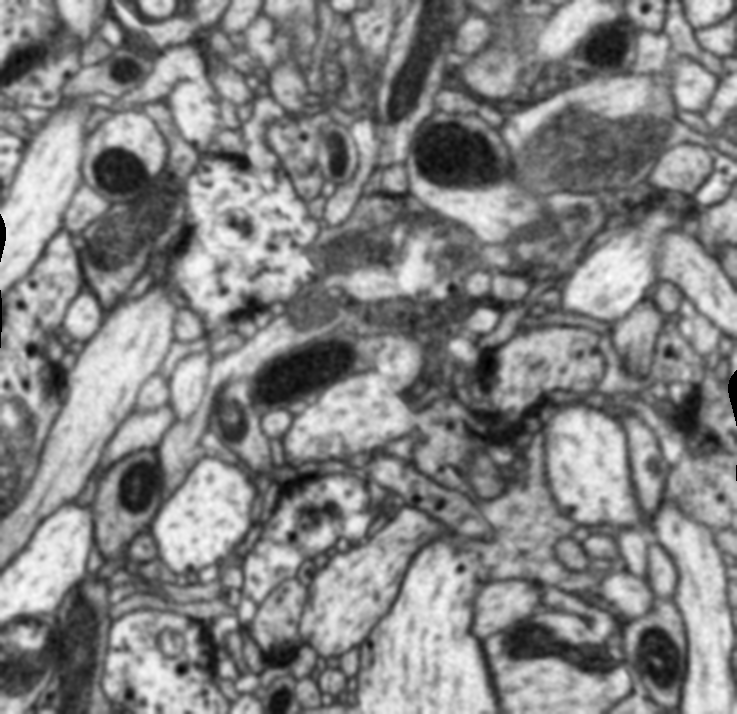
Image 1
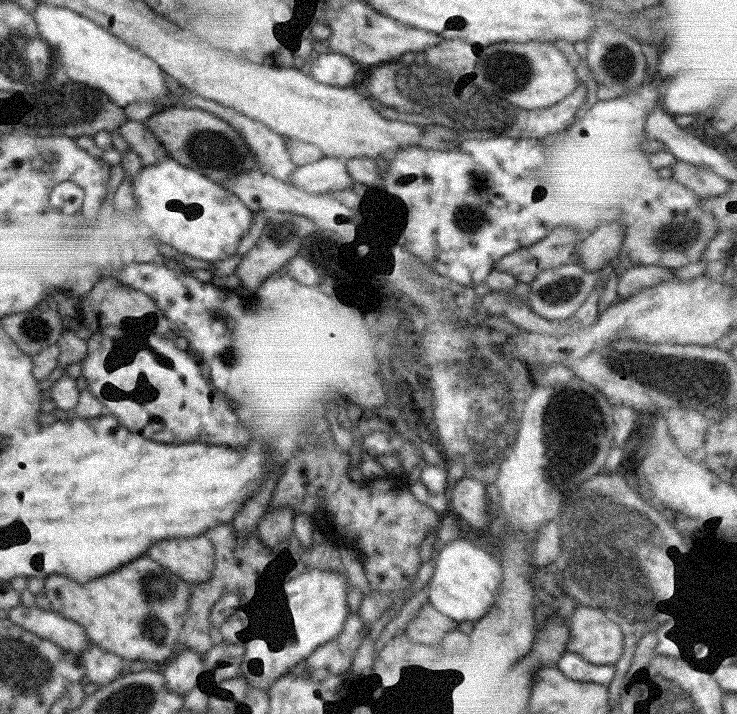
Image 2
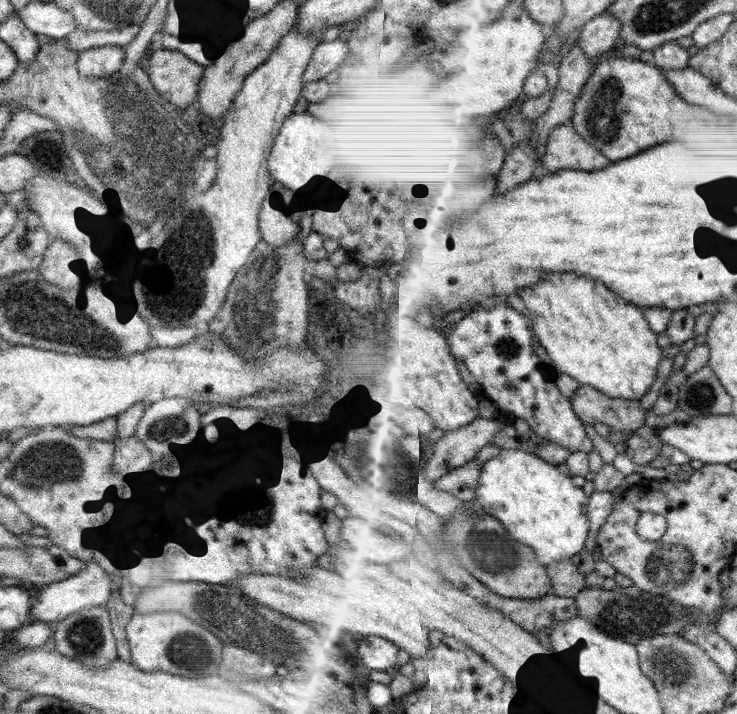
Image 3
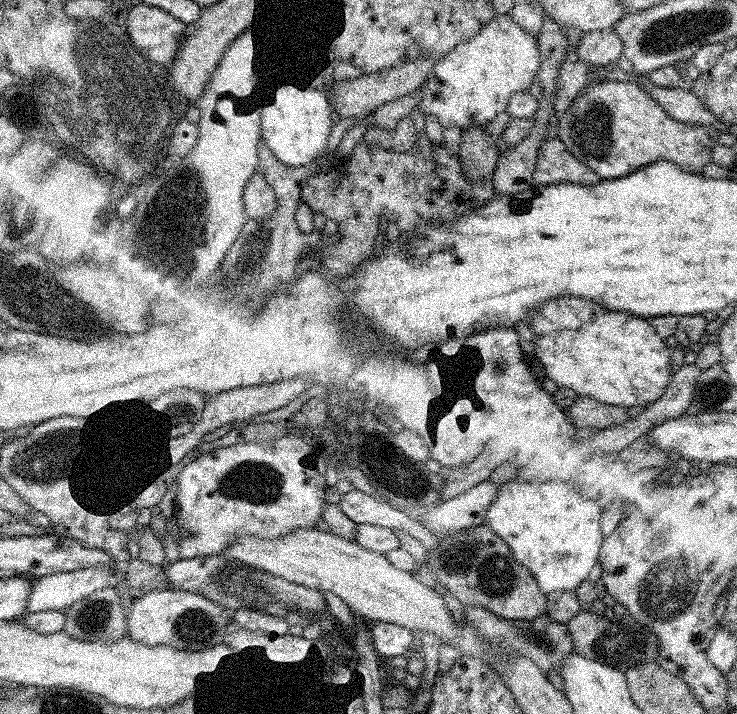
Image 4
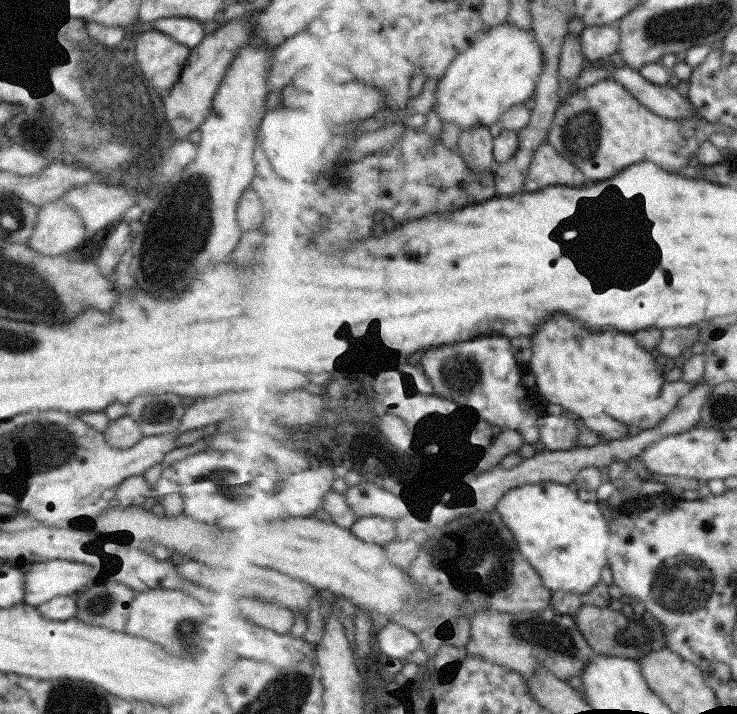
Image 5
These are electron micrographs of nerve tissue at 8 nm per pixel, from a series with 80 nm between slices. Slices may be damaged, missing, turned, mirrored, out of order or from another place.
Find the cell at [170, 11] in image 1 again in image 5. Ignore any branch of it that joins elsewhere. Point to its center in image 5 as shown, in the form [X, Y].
[4, 588]

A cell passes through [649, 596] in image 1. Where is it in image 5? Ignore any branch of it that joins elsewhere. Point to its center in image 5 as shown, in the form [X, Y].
[596, 43]

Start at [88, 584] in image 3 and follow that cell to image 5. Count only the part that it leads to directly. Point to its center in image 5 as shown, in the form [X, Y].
[44, 581]

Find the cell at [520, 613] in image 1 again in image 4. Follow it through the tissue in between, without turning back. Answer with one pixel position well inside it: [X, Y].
[555, 165]

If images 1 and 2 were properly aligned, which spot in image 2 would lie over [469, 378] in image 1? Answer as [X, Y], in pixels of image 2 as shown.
[373, 467]

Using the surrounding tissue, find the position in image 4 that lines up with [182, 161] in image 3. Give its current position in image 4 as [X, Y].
[165, 124]

